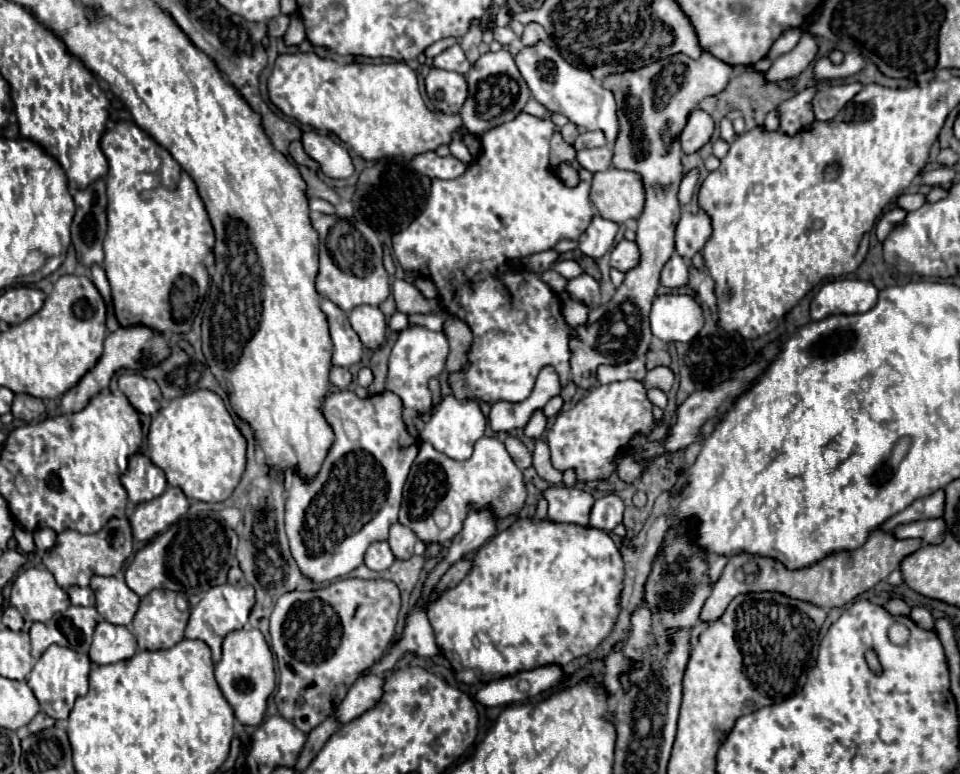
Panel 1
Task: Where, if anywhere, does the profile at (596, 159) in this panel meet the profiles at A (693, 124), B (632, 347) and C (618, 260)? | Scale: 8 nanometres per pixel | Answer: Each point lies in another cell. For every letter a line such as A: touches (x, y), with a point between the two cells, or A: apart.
A: apart
B: touches (612, 155)
C: apart

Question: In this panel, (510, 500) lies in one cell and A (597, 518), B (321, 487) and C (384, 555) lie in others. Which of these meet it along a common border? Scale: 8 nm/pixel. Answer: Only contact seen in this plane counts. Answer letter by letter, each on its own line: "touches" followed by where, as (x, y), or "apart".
A: apart
B: touches (406, 479)
C: apart

